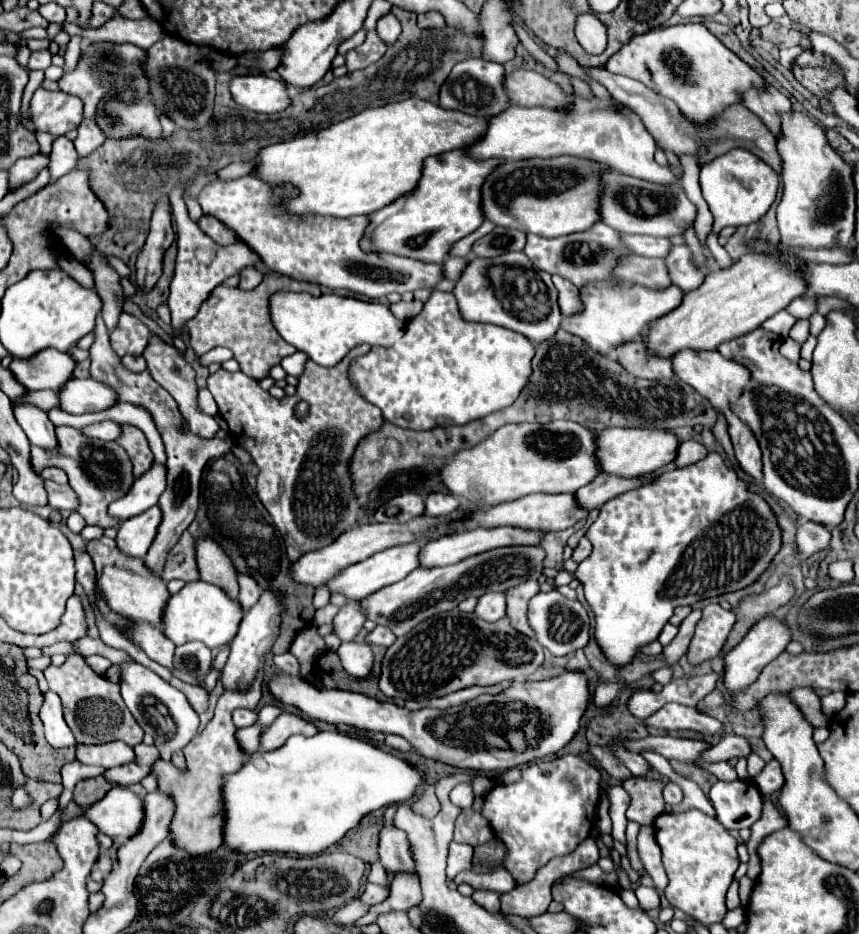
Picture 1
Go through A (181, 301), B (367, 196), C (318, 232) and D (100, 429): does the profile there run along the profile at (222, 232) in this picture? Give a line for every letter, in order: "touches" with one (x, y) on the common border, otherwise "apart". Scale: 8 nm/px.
A: touches (213, 238)
B: apart
C: touches (224, 224)
D: apart

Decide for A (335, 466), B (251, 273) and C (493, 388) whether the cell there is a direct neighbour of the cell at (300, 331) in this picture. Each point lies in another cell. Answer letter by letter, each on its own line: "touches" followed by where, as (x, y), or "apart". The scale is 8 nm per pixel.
A: touches (341, 358)
B: apart
C: touches (393, 344)

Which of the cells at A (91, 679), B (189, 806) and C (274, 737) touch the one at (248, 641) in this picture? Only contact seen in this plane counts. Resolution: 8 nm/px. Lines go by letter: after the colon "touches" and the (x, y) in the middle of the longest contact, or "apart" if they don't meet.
A: apart
B: touches (249, 688)
C: apart

